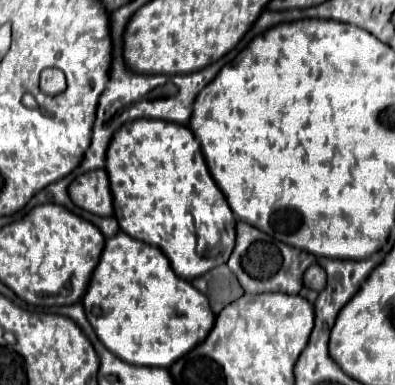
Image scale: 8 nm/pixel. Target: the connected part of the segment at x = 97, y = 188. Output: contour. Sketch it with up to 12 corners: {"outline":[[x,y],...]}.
{"outline":[[105,169],[77,175],[67,191],[77,207],[113,215]]}

